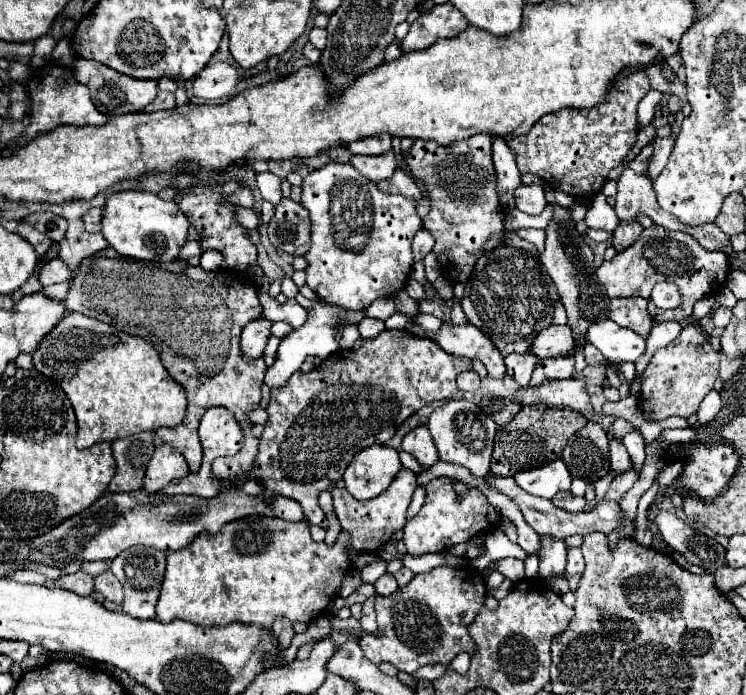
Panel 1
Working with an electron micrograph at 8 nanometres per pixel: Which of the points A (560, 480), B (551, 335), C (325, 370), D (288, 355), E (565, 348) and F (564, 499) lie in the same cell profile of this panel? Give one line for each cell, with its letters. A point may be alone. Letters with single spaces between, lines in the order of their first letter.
A
B E
C
D
F

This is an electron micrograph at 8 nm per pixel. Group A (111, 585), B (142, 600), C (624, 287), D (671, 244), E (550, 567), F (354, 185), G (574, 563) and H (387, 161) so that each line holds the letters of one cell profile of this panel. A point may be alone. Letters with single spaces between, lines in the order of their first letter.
A
B
C D
E
F
G
H

